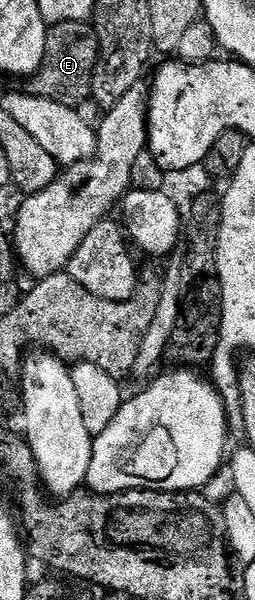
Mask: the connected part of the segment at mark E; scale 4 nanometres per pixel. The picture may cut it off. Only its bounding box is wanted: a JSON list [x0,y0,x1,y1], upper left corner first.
[30,21,99,108]

